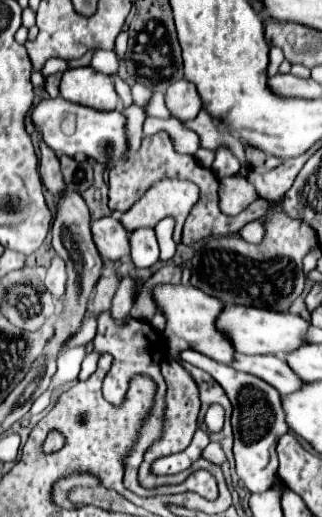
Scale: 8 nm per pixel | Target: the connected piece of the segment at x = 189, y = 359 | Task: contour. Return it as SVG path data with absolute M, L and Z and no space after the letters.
M185 349L181 353L181 359L185 363L191 363L191 365L207 371L227 393L227 397L233 405L231 425L233 425L233 433L235 433L233 451L235 451L235 461L237 461L237 475L239 475L241 483L245 483L245 487L251 493L267 491L277 475L277 465L273 461L275 453L271 453L271 449L279 441L279 437L289 431L279 391L275 387L271 387L269 383L265 383L263 379L259 379L251 373L237 371L229 365L211 361L211 357L205 357L203 353L199 353L195 349Z

